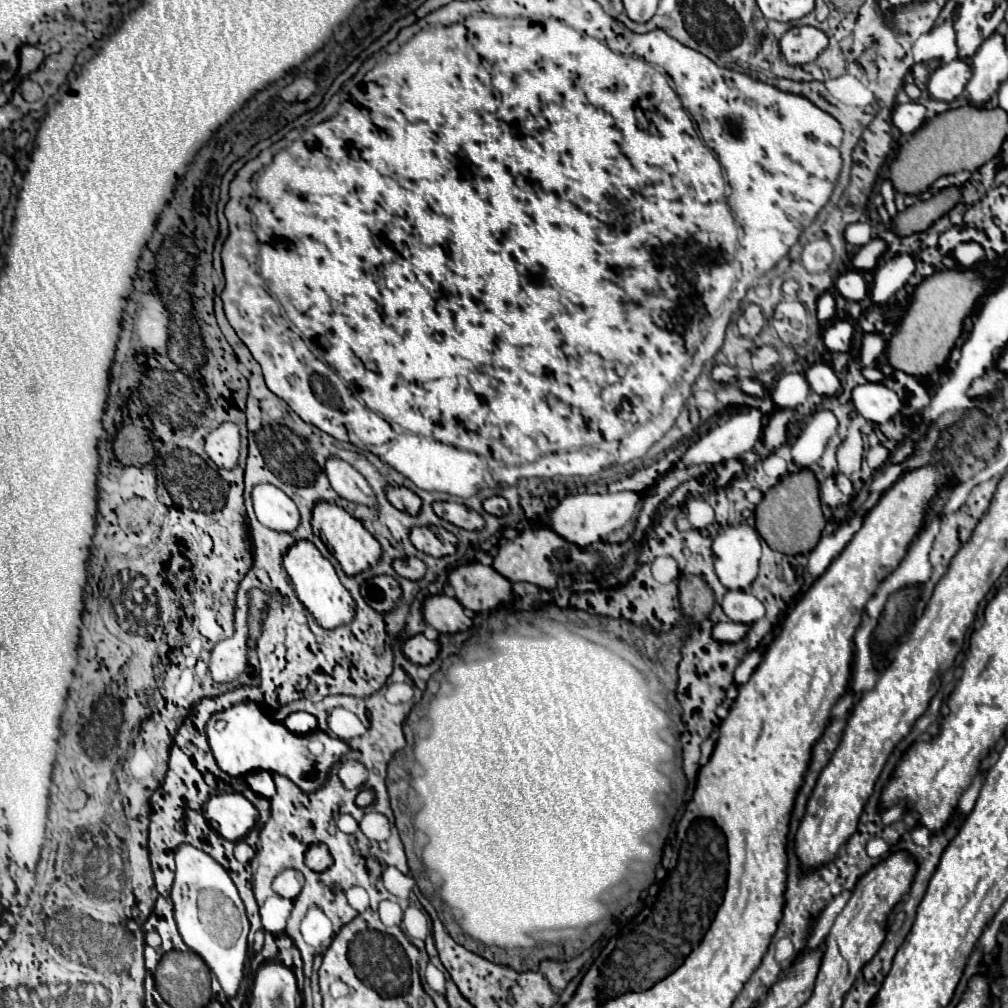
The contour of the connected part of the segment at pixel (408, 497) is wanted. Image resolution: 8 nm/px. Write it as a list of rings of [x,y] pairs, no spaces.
[[[392,486],[388,490],[388,500],[392,506],[396,506],[398,510],[402,510],[410,516],[416,516],[422,506],[422,500],[416,494],[412,494],[412,490],[408,490],[404,486]]]

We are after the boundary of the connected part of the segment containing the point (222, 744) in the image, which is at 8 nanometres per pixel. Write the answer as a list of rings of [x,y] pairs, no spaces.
[[[236,704],[214,714],[206,724],[206,734],[214,758],[222,772],[238,778],[252,770],[276,772],[292,780],[302,792],[313,792],[323,786],[334,764],[350,750],[348,742],[332,738],[322,730],[308,734],[292,734],[282,722],[274,722],[262,714],[258,704]]]

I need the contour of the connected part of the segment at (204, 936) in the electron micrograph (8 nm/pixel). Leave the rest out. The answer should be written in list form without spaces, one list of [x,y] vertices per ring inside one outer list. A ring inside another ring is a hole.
[[[180,846],[176,850],[176,878],[172,886],[174,918],[184,942],[208,964],[216,974],[226,996],[236,996],[248,952],[250,922],[246,908],[228,872],[206,852],[194,846]]]

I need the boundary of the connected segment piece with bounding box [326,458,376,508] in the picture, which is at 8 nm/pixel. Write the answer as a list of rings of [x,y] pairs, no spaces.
[[[330,458],[326,462],[326,474],[328,474],[332,488],[342,498],[346,498],[354,504],[376,508],[374,490],[368,486],[364,476],[356,468],[352,468],[348,462],[344,462],[340,458]]]

